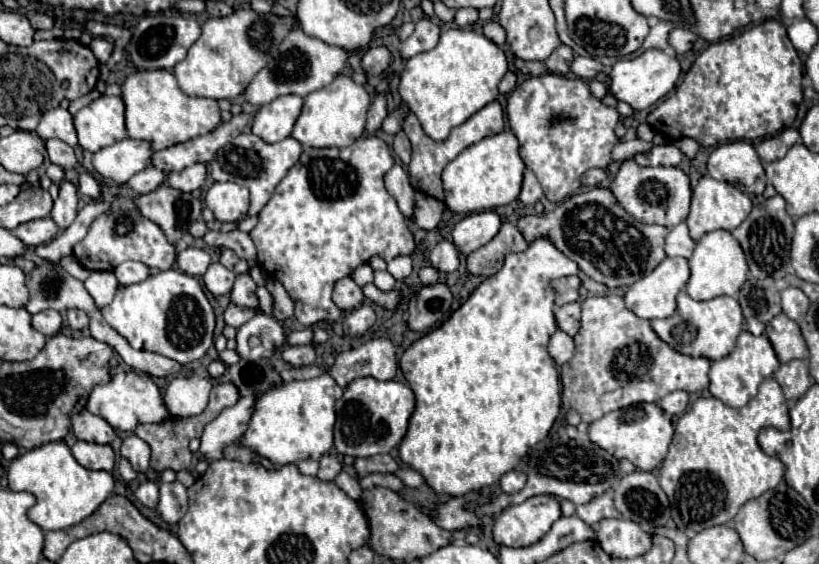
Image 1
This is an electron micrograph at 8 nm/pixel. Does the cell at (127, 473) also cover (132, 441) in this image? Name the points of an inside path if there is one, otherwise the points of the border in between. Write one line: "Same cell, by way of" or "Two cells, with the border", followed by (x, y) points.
Two cells, with the border (118, 456), (122, 456), (128, 459), (128, 461), (130, 461), (130, 465), (132, 465), (132, 467), (134, 468), (134, 471), (138, 473)

